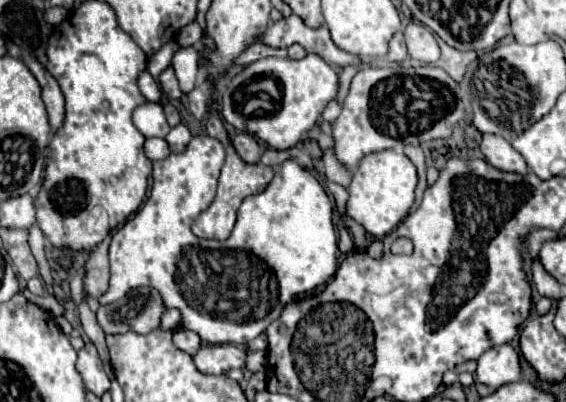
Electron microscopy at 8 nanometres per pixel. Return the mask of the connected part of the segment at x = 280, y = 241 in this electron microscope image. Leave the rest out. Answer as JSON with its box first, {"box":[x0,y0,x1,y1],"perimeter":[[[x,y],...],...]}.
{"box":[98,135,338,345],"perimeter":[[[208,135],[194,137],[184,153],[170,153],[166,159],[152,163],[154,183],[150,197],[112,237],[110,289],[98,299],[100,303],[114,303],[136,287],[152,287],[162,295],[166,309],[176,307],[180,311],[182,329],[198,333],[204,343],[246,345],[280,317],[282,307],[294,295],[312,291],[336,273],[338,237],[332,223],[330,199],[318,179],[296,161],[284,161],[278,165],[268,187],[258,195],[250,195],[240,205],[234,231],[224,243],[198,239],[190,227],[194,217],[213,202],[223,165],[224,145]]]}

